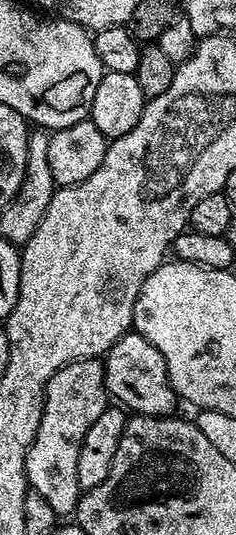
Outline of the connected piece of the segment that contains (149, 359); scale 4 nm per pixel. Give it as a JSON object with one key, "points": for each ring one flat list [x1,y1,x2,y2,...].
{"points":[[128,332,116,340,102,359,103,385,108,395,131,414,171,416,176,413,177,395,165,368,165,356,145,340,145,336]]}

